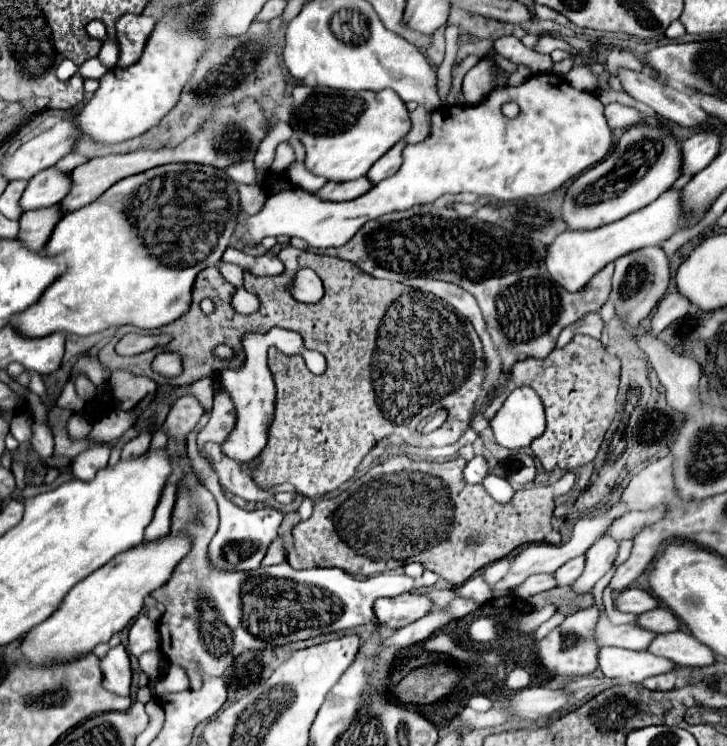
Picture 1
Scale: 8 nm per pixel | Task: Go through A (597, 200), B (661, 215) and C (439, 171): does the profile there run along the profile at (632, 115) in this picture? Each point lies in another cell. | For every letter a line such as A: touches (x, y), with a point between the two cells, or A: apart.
A: touches (633, 126)
B: apart
C: touches (606, 119)

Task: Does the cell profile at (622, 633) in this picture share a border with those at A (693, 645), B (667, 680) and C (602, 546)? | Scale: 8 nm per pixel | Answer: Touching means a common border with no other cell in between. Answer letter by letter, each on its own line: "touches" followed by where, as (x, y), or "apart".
A: touches (650, 643)
B: apart
C: apart

